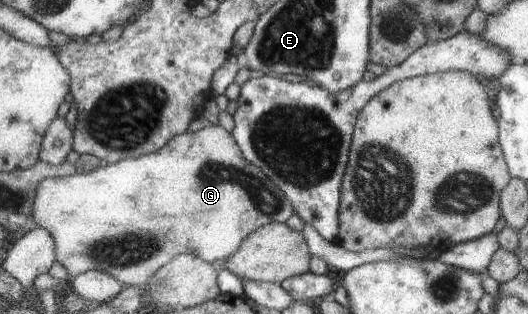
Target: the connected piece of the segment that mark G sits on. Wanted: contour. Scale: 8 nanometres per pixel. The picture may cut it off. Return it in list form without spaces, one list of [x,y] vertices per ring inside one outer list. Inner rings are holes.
[[[206,123],[198,131],[183,132],[172,137],[163,148],[155,152],[141,155],[135,158],[125,158],[115,163],[98,166],[88,173],[73,173],[67,177],[50,177],[41,179],[35,188],[33,197],[33,211],[31,217],[35,221],[37,228],[43,227],[51,239],[55,249],[55,261],[65,267],[66,275],[75,277],[87,269],[103,271],[111,277],[115,277],[124,286],[138,286],[144,288],[149,277],[151,277],[166,261],[172,259],[177,254],[189,254],[201,258],[210,264],[215,260],[233,255],[240,248],[240,245],[253,231],[262,225],[271,222],[284,223],[284,221],[294,212],[292,203],[285,197],[283,191],[271,180],[265,177],[264,173],[256,166],[252,165],[244,154],[240,152],[240,146],[236,145],[236,140],[232,134],[221,126]]]

